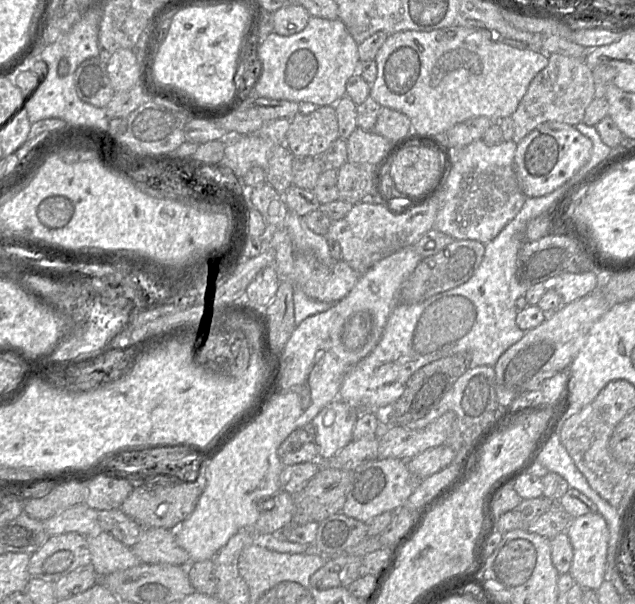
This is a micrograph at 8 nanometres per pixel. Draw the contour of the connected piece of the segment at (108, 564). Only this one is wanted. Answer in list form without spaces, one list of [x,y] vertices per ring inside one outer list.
[[[110,532],[88,538],[91,564],[98,577],[138,565],[141,561],[130,547],[114,538]]]

